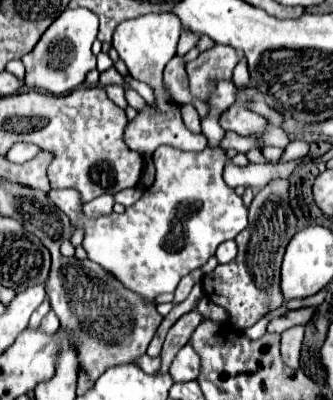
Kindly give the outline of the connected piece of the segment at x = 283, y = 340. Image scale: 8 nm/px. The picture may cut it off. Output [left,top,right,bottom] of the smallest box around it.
[280,326,304,368]

